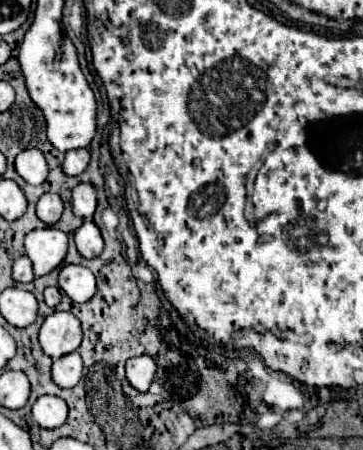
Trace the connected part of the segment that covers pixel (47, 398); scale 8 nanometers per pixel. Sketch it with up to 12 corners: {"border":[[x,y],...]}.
{"border":[[43,395],[33,405],[33,419],[43,429],[61,427],[67,403]]}

